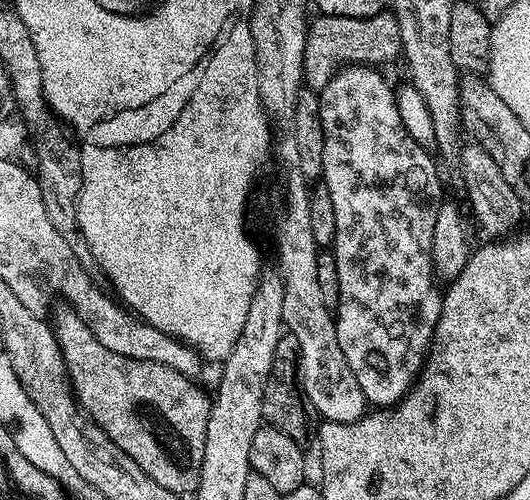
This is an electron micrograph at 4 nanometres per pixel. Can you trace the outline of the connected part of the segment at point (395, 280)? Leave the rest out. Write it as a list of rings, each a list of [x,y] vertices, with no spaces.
[[[348,64],[325,87],[318,89],[318,93],[321,102],[321,130],[325,130],[325,162],[321,183],[329,190],[329,198],[333,198],[333,210],[337,214],[337,230],[333,245],[339,283],[339,306],[334,313],[337,346],[341,346],[341,354],[345,354],[345,362],[349,362],[349,370],[353,370],[353,378],[357,378],[357,386],[361,386],[368,405],[382,410],[398,404],[406,396],[411,385],[419,379],[419,373],[427,362],[431,341],[435,339],[435,327],[443,305],[443,292],[438,288],[440,285],[433,275],[431,243],[433,226],[437,223],[437,210],[445,200],[443,196],[445,184],[441,179],[441,168],[436,157],[434,155],[431,157],[427,153],[430,151],[424,145],[418,144],[412,136],[408,136],[399,113],[396,89],[394,87],[391,89],[390,82],[379,72],[382,71],[375,66]]]

